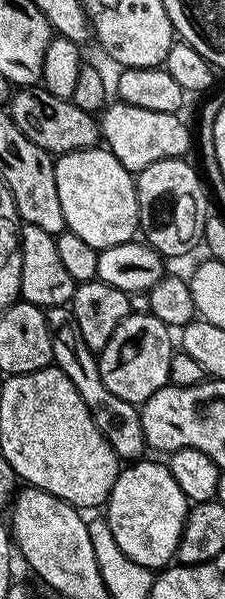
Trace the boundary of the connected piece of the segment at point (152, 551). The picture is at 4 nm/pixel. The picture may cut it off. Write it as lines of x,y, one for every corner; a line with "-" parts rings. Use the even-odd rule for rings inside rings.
149,460
135,461
122,468
115,479
115,487
111,487
111,495
103,512
111,527
111,535
115,535
115,543
119,543
123,555
139,563
139,567
161,571
177,556
191,503
183,495
179,483
175,483
175,475
171,475
168,464
161,462
160,465

